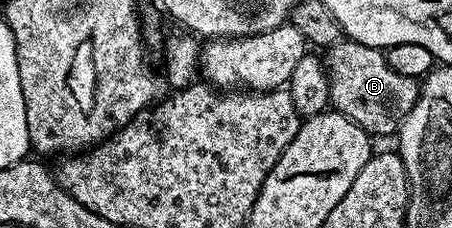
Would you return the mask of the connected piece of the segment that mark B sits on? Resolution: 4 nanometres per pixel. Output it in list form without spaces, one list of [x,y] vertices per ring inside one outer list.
[[[343,38],[331,48],[325,49],[321,57],[322,65],[328,74],[328,90],[330,91],[330,108],[344,114],[356,126],[360,126],[371,137],[393,137],[402,123],[402,117],[407,116],[418,97],[419,81],[412,76],[396,74],[386,61],[386,53],[381,48],[364,46],[360,42]]]

